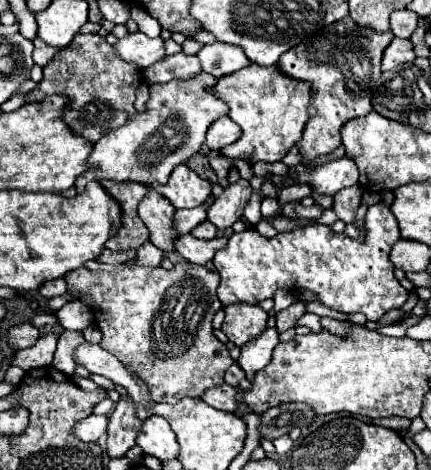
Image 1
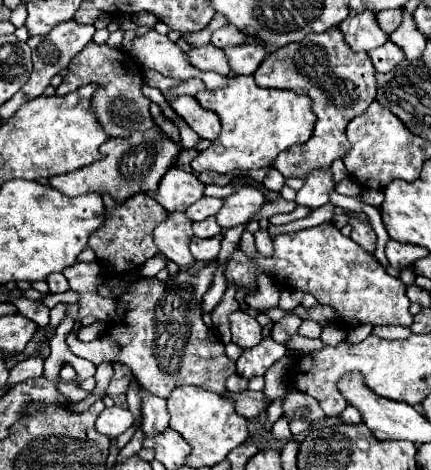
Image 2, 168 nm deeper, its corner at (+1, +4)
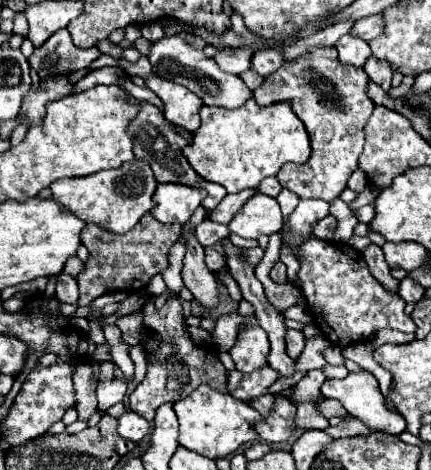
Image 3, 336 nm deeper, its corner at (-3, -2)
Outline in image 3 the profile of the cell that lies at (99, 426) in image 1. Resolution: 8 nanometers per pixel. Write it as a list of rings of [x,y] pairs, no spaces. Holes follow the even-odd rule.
[[[126,411],[122,417],[118,417],[118,433],[128,441],[140,443],[148,435],[148,431],[150,423],[134,411]]]

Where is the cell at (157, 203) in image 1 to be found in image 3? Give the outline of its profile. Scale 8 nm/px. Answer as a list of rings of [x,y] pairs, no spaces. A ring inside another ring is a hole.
[[[194,231],[186,233],[188,237],[188,251],[184,257],[184,267],[182,267],[182,279],[184,285],[190,289],[194,299],[206,309],[212,311],[218,307],[218,283],[212,271],[208,271],[204,263],[204,249],[196,241]]]

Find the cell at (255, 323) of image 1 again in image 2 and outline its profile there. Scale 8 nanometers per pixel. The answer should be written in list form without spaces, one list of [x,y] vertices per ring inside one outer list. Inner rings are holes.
[[[240,309],[230,313],[230,329],[232,329],[232,341],[236,345],[240,345],[242,349],[258,345],[260,339],[264,337],[262,327],[256,321],[256,317],[252,317]]]

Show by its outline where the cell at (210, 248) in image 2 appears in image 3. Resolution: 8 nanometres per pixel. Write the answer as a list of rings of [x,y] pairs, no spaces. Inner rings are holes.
[[[208,247],[206,249],[206,265],[208,265],[208,269],[212,271],[212,273],[216,273],[218,269],[222,269],[224,267],[224,255],[220,255],[216,249],[212,249],[212,247]]]

